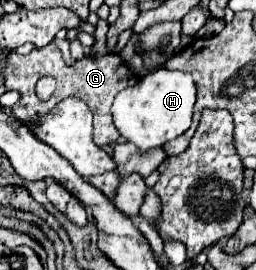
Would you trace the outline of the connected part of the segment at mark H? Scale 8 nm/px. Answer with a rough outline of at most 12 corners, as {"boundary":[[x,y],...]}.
{"boundary":[[167,68],[121,90],[119,134],[151,150],[191,126],[195,82]]}

